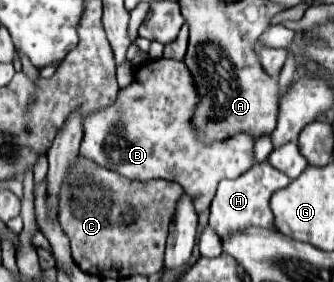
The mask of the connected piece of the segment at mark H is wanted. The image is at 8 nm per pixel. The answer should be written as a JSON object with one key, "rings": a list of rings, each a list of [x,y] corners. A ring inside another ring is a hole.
{"rings":[[[267,161],[253,165],[253,169],[245,171],[237,179],[223,179],[217,187],[217,195],[211,203],[211,217],[209,225],[217,231],[219,237],[225,237],[229,231],[241,231],[251,225],[259,225],[265,229],[273,229],[273,213],[269,207],[271,195],[289,185],[289,177],[275,167],[271,167]]]}

